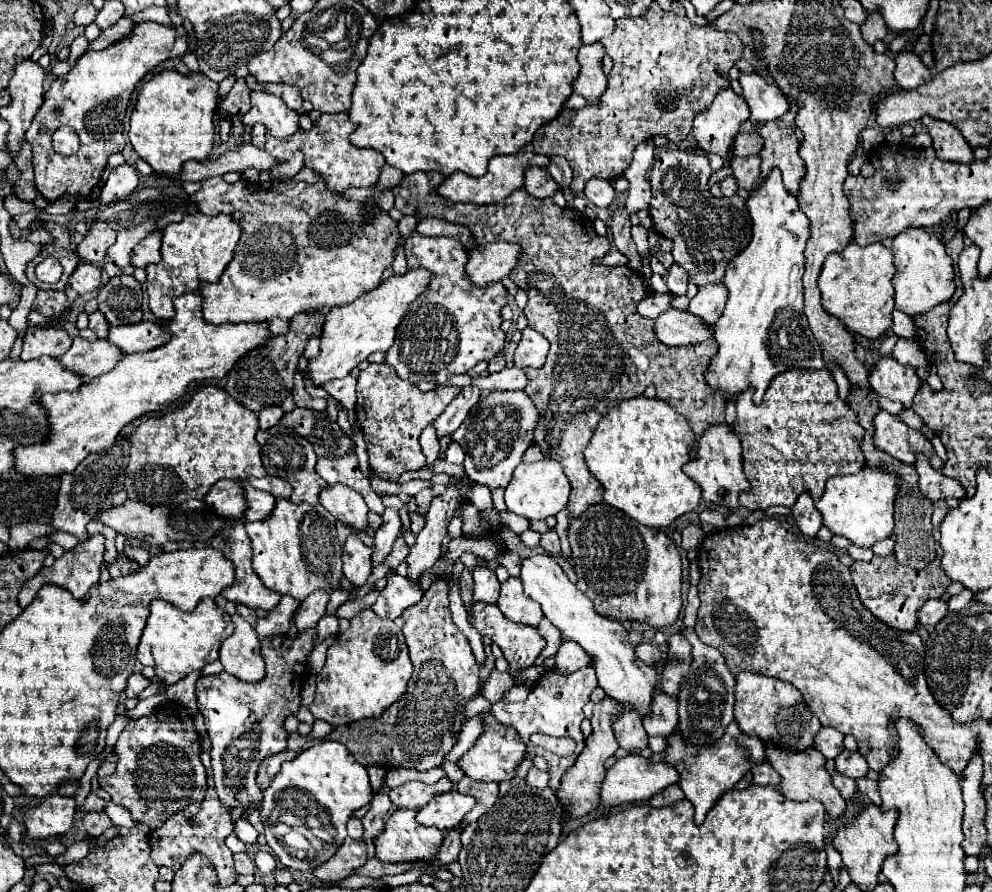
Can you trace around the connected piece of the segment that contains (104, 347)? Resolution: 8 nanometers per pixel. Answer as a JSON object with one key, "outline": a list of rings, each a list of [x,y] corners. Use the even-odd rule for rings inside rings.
{"outline":[[[74,338],[72,348],[60,356],[60,362],[68,368],[74,370],[78,374],[82,374],[84,378],[92,380],[108,370],[112,370],[116,366],[116,362],[120,362],[122,354],[120,350],[116,350],[116,346],[112,346],[112,342],[108,340],[84,340],[84,338]]]}

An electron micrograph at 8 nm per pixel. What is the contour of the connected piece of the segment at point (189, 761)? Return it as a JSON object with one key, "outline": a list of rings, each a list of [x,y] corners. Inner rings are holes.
{"outline":[[[168,702],[158,712],[132,720],[122,730],[116,742],[118,768],[114,774],[100,778],[100,788],[110,794],[112,802],[124,806],[136,824],[146,824],[150,830],[154,830],[172,814],[204,800],[206,770],[200,762],[200,752],[200,740],[198,732],[194,730],[192,716],[182,704]],[[150,738],[164,740],[160,744],[152,744]]]}

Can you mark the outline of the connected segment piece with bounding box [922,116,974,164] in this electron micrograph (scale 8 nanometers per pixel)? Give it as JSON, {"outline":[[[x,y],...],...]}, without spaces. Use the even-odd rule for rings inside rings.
{"outline":[[[922,118],[922,124],[928,128],[928,134],[934,140],[936,156],[944,162],[958,162],[958,164],[970,164],[974,162],[972,148],[964,140],[964,136],[950,126],[948,122],[934,120],[934,118]]]}

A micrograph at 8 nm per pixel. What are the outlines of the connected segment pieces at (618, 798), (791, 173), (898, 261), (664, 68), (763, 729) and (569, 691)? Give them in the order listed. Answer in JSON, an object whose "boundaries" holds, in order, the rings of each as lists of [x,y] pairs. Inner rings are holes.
{"boundaries":[[[[628,754],[606,772],[606,778],[602,782],[602,792],[600,792],[602,806],[618,806],[618,804],[650,800],[654,794],[664,790],[664,786],[672,786],[678,782],[680,782],[680,774],[676,772],[674,766],[668,766],[666,762],[652,762],[636,754]]],[[[792,102],[792,108],[786,112],[786,116],[774,120],[774,122],[766,122],[762,128],[755,130],[754,124],[747,121],[745,128],[743,123],[740,126],[740,133],[756,131],[764,138],[764,148],[760,152],[762,158],[762,178],[766,180],[770,170],[778,168],[782,172],[782,180],[784,186],[790,194],[798,196],[800,190],[800,182],[804,180],[804,160],[798,154],[800,142],[794,134],[796,130],[796,102]]],[[[914,228],[914,230],[902,230],[896,238],[894,238],[894,246],[892,246],[892,254],[894,254],[894,266],[898,270],[896,278],[894,278],[894,302],[896,308],[908,316],[920,316],[926,314],[928,310],[932,310],[934,306],[948,302],[954,292],[956,292],[956,284],[954,284],[954,268],[952,268],[952,260],[946,254],[942,242],[926,232],[924,228]]],[[[652,2],[652,6],[650,6],[640,18],[622,18],[622,20],[616,20],[616,30],[614,30],[608,38],[604,38],[602,44],[604,44],[604,48],[606,48],[606,54],[612,58],[614,68],[612,68],[612,72],[610,72],[608,88],[606,88],[606,92],[602,94],[600,104],[598,104],[598,106],[584,106],[584,108],[580,108],[580,110],[562,110],[560,116],[556,118],[556,122],[544,124],[544,126],[534,134],[534,142],[532,142],[536,154],[564,156],[564,158],[568,160],[568,164],[570,164],[570,168],[572,168],[572,172],[574,172],[574,180],[572,180],[572,184],[570,184],[570,190],[572,190],[574,194],[580,194],[590,178],[614,180],[614,178],[622,176],[622,174],[626,172],[626,168],[630,166],[630,162],[632,162],[632,152],[634,152],[634,148],[636,148],[640,142],[644,142],[644,140],[650,140],[650,138],[654,138],[654,136],[664,136],[664,138],[668,138],[668,142],[672,142],[672,144],[684,142],[684,140],[688,138],[690,130],[692,130],[692,120],[694,120],[694,116],[700,114],[700,110],[708,110],[708,106],[712,104],[712,98],[716,98],[716,94],[718,94],[720,90],[730,88],[728,70],[742,58],[742,50],[744,50],[744,44],[740,42],[740,38],[738,38],[736,34],[732,34],[732,32],[716,32],[716,28],[712,28],[712,26],[696,26],[696,24],[692,24],[692,22],[688,20],[688,16],[684,14],[684,6],[682,6],[680,2],[672,2],[672,8],[670,8],[668,12],[662,10],[656,2]]],[[[740,672],[736,676],[734,718],[744,734],[758,736],[776,748],[792,752],[804,752],[808,748],[814,748],[814,736],[822,728],[820,720],[808,710],[804,698],[792,684],[752,672]]],[[[586,666],[574,674],[558,674],[554,670],[548,670],[542,674],[542,678],[530,690],[530,694],[524,702],[514,702],[514,704],[512,702],[496,702],[496,704],[492,704],[494,718],[502,726],[514,728],[526,746],[534,732],[542,732],[548,736],[570,736],[576,742],[576,750],[570,758],[560,758],[560,756],[546,752],[546,761],[550,767],[548,785],[552,790],[558,790],[560,778],[566,774],[568,766],[572,766],[576,762],[576,758],[580,756],[580,752],[584,750],[584,736],[580,732],[580,722],[584,720],[582,708],[590,700],[590,694],[594,688],[596,688],[596,674],[592,672],[590,666]]]]}

